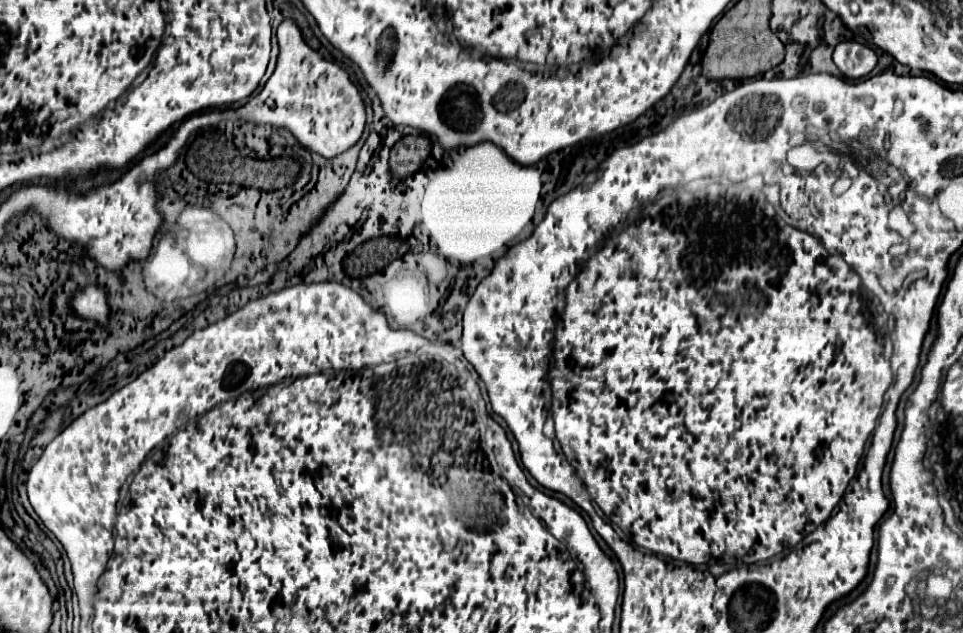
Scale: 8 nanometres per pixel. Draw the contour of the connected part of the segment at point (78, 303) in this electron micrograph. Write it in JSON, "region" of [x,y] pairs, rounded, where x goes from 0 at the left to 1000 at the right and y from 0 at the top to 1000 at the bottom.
{"region":[[[91,452],[85,461],[81,461],[75,474],[75,483],[83,502],[91,502],[91,506],[100,506],[100,509],[110,506],[112,493],[114,493],[108,461],[102,458],[100,452]]]}

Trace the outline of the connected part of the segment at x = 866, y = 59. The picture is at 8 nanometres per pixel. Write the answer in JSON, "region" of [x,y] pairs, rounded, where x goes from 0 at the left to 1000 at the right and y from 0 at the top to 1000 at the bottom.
{"region":[[[872,66],[866,79],[866,101],[885,126],[899,123],[912,101],[912,88],[906,76],[891,66]]]}

